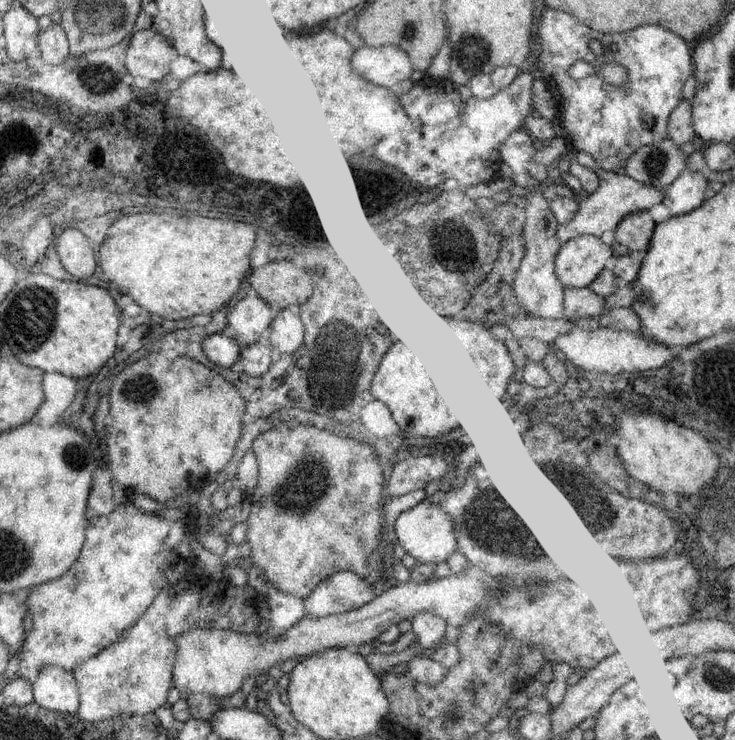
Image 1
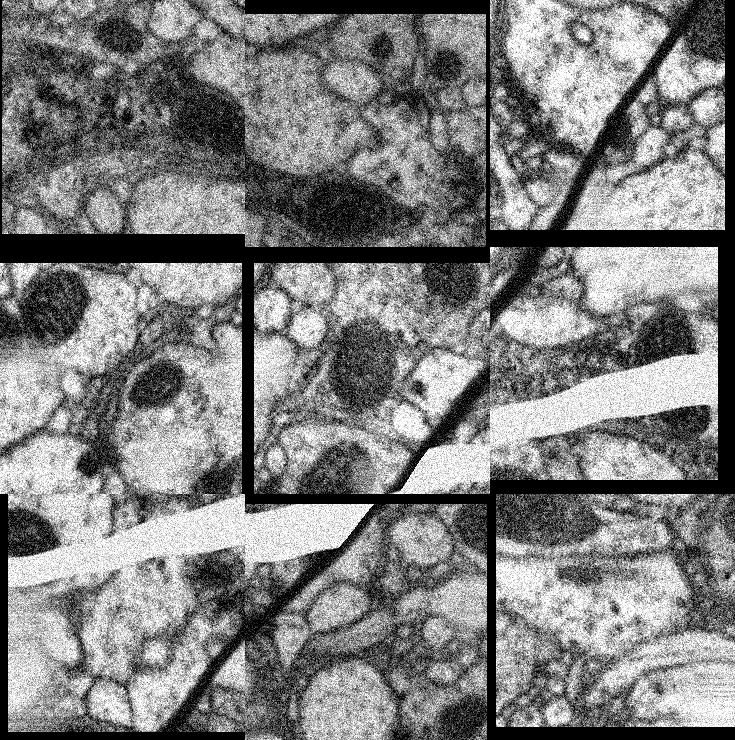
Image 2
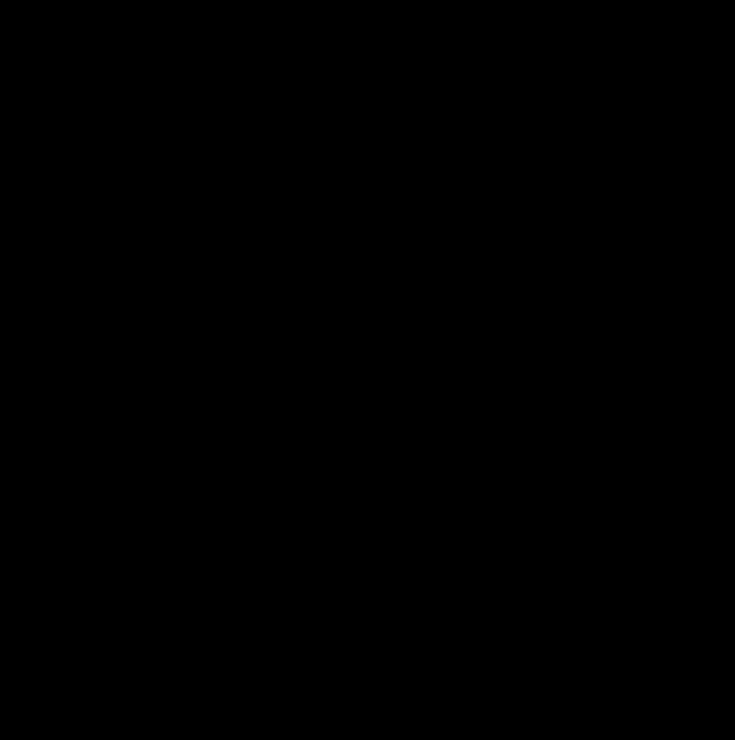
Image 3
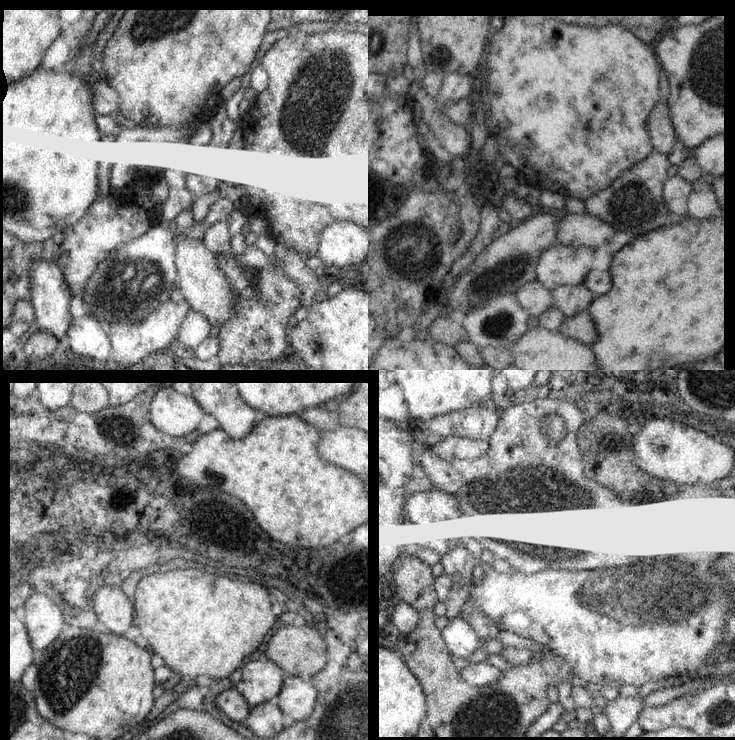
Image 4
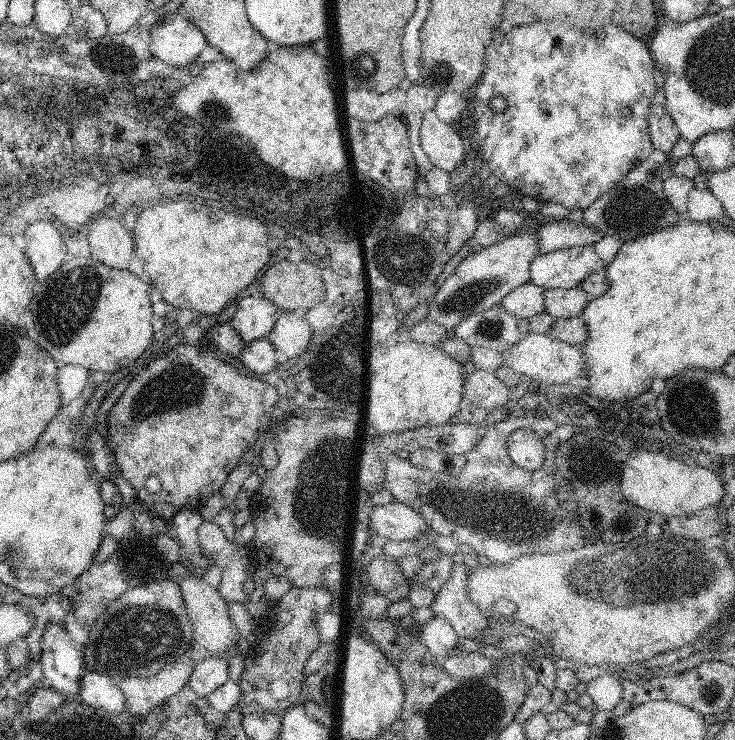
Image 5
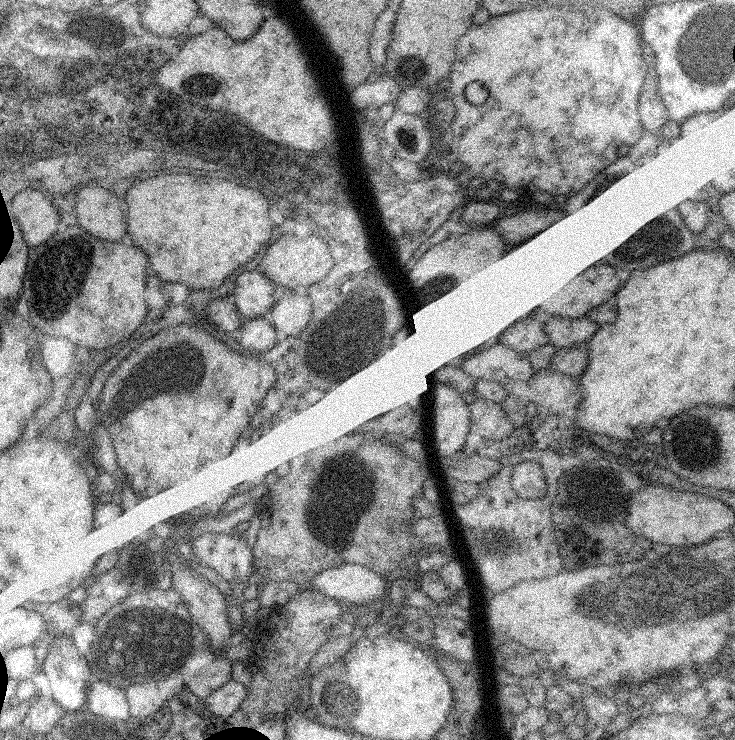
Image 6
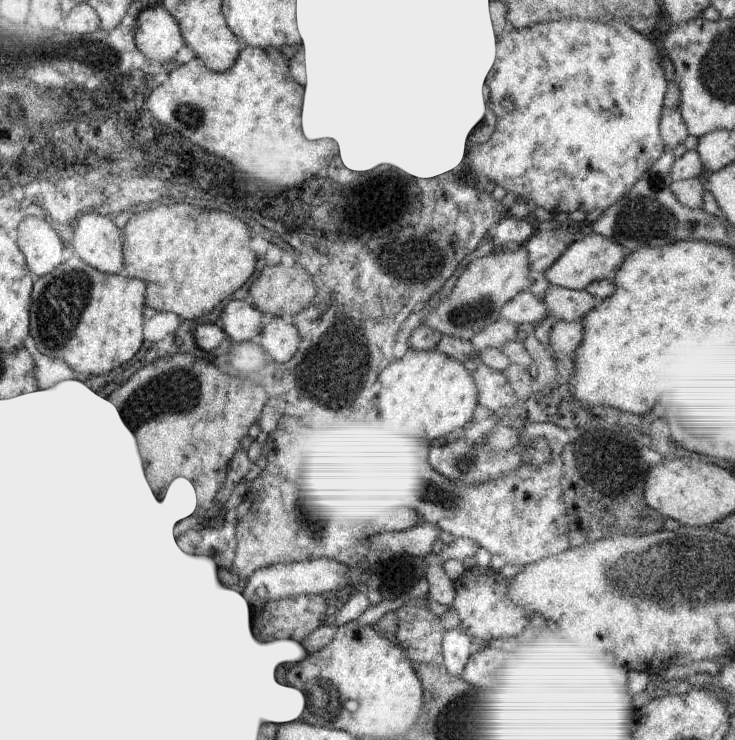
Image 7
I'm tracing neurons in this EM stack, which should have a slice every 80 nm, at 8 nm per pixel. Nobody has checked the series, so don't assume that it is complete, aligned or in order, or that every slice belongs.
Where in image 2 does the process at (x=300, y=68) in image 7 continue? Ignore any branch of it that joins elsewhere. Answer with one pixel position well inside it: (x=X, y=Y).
(x=356, y=81)

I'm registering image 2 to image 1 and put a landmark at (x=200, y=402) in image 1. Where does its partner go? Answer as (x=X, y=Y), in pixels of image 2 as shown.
(x=214, y=394)

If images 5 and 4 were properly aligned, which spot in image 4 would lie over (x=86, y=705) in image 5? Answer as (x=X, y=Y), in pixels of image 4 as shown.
(x=78, y=356)

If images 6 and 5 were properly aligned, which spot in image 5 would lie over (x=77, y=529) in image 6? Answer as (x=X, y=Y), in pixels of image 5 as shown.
(x=84, y=540)

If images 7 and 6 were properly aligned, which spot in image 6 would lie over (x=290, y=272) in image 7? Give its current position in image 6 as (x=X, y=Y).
(x=304, y=244)

